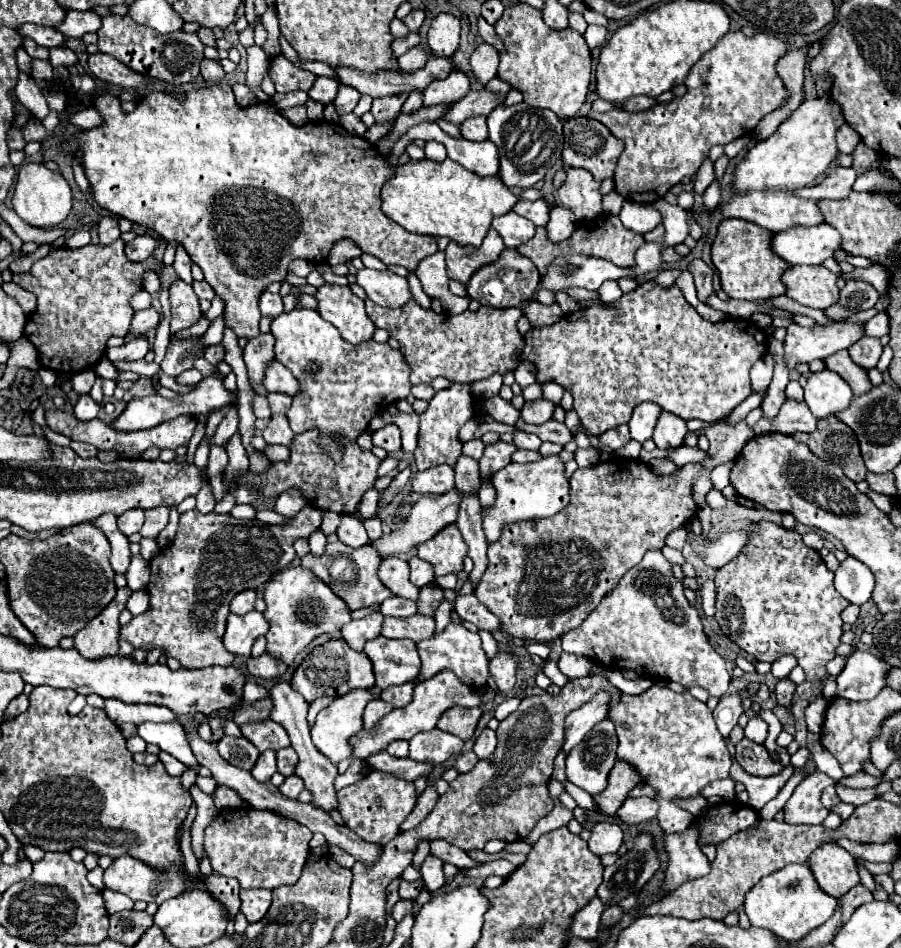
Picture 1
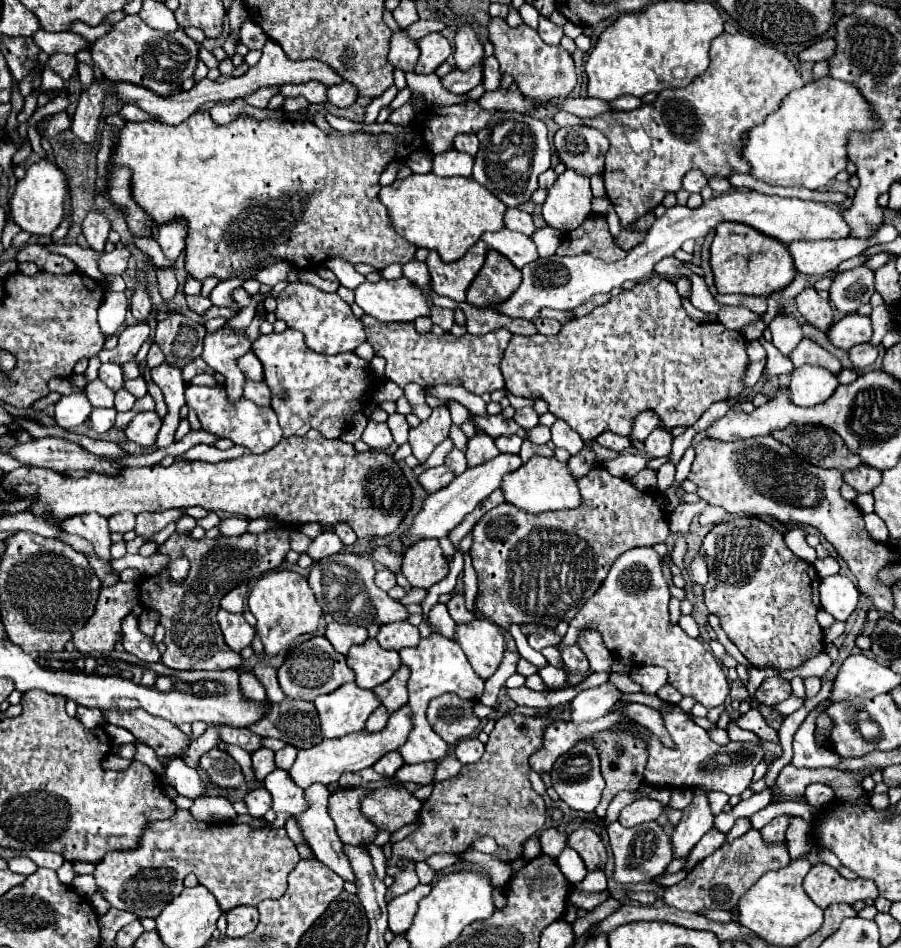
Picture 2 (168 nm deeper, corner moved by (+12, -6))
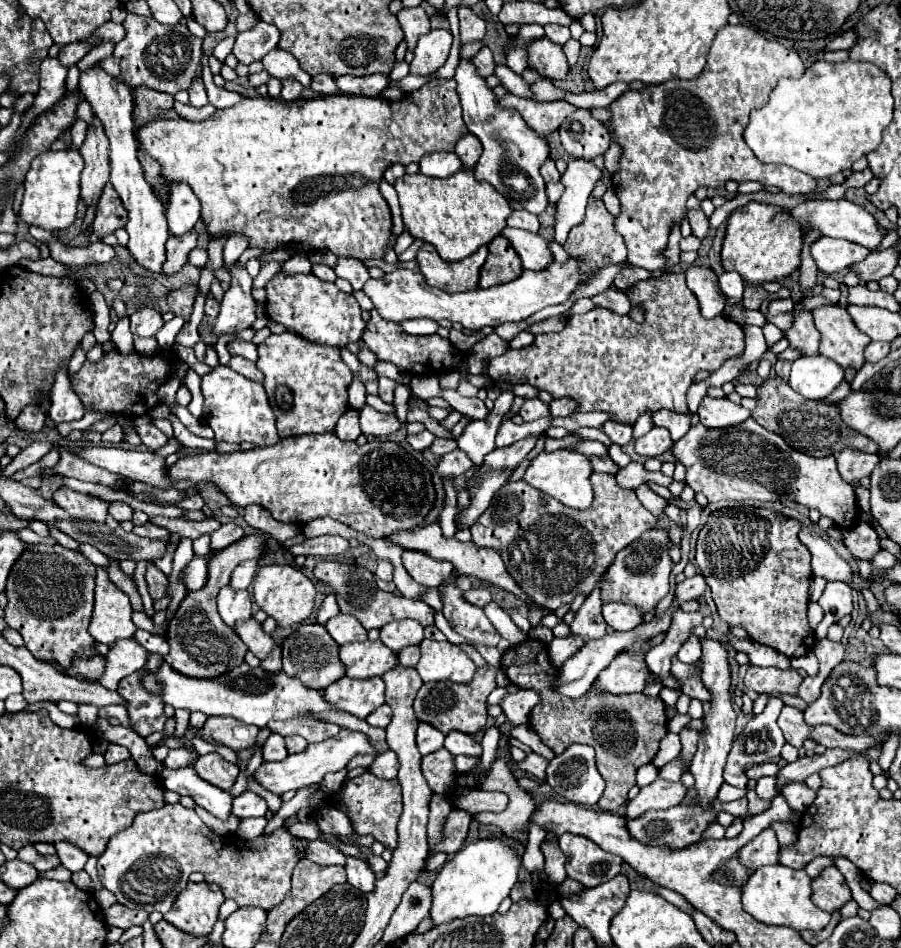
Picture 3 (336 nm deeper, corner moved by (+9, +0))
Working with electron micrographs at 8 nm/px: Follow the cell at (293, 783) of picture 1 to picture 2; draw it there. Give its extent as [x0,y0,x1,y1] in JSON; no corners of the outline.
[244,787,272,817]

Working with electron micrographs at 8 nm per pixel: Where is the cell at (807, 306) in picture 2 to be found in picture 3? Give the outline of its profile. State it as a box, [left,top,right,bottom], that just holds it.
[813,305,871,371]

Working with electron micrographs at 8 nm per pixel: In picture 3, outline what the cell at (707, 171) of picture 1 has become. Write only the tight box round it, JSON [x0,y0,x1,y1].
[689,209,709,241]

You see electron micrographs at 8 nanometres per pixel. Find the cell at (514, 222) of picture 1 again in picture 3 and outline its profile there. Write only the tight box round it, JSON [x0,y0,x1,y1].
[501,227,553,271]

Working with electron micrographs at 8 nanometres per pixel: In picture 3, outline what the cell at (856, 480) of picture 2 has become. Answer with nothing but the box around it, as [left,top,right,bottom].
[833,449,879,483]

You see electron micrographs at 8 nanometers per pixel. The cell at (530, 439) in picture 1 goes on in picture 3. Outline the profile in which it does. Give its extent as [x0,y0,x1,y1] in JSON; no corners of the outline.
[495,415,553,447]

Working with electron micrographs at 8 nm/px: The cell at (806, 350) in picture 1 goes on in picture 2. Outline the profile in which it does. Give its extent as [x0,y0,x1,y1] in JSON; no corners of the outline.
[826,313,872,351]

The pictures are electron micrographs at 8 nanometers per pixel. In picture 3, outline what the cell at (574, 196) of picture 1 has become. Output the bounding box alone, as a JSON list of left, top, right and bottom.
[555,159,603,245]

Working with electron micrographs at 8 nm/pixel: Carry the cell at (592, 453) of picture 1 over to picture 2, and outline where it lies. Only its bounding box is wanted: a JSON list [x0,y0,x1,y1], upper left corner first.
[552,419,584,455]

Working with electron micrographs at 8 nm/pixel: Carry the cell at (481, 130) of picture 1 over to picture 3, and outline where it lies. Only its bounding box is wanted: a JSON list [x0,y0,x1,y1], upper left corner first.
[455,133,481,169]

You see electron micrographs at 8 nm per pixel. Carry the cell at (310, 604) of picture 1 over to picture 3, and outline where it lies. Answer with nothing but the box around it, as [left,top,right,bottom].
[253,563,315,627]

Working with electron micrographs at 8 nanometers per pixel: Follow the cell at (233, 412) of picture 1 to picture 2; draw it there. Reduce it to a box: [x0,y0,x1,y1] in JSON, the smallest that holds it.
[202,325,252,403]

